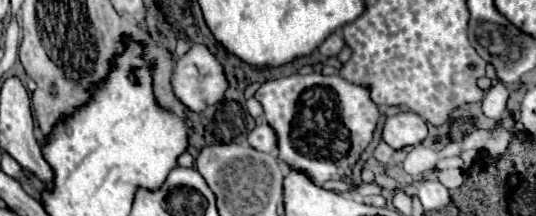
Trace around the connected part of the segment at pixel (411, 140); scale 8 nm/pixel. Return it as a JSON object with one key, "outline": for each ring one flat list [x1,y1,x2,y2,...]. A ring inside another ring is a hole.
{"outline":[[403,110,395,116,389,116,383,124,381,140,393,150,421,144,427,138,427,122,411,110]]}

